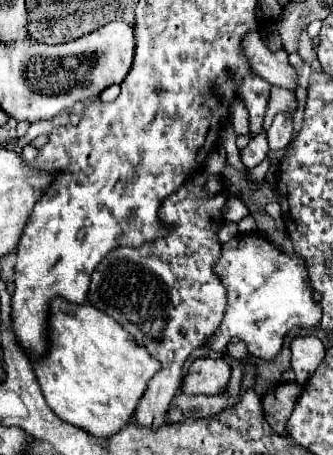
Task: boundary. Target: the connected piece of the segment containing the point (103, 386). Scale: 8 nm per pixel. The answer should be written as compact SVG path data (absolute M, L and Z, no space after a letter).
M56 301L52 305L50 349L46 357L34 361L32 365L50 409L54 409L54 413L64 421L84 427L86 431L102 439L112 437L126 425L126 421L130 421L138 401L146 391L148 381L154 377L154 373L160 371L160 363L154 357L150 357L150 353L144 347L140 347L118 321L94 309L90 303L70 305L68 301Z

